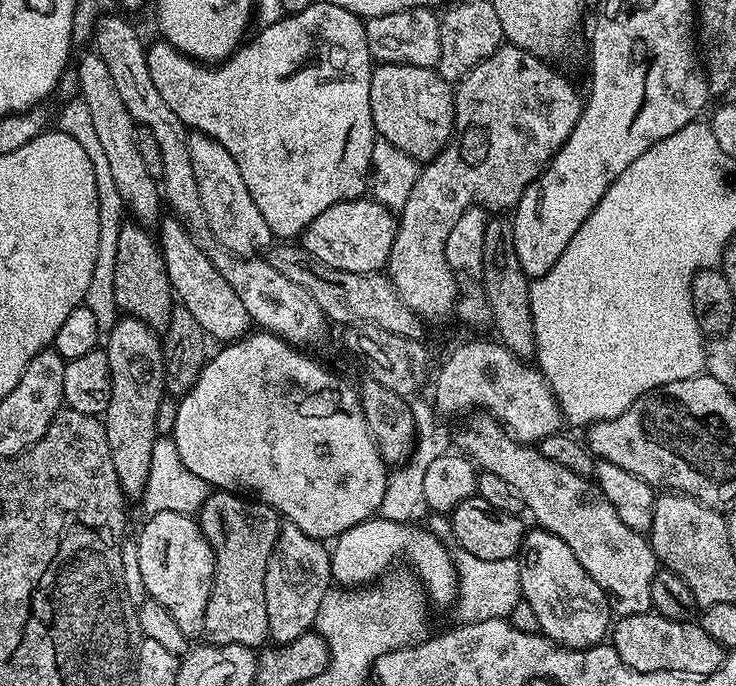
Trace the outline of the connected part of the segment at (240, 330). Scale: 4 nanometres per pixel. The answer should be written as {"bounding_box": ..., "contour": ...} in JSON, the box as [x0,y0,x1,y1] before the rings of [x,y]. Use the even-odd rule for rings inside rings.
{"bounding_box":[158,214,250,342],"contour":[[[168,214],[159,221],[158,243],[164,253],[164,265],[168,281],[172,284],[175,299],[194,314],[198,326],[202,326],[205,337],[212,336],[219,342],[235,342],[250,332],[250,321],[246,314],[246,306],[242,306],[242,298],[234,294],[234,286],[222,278],[222,274],[214,266],[211,255],[200,249],[197,237],[189,232],[179,218]]]}

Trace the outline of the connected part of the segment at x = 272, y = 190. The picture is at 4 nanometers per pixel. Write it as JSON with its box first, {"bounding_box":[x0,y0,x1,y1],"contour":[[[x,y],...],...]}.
{"bounding_box":[148,2,378,238],"contour":[[[314,2],[306,6],[303,12],[286,14],[283,19],[273,24],[265,24],[256,37],[240,45],[227,60],[209,66],[207,63],[193,60],[191,56],[181,56],[174,46],[167,44],[162,38],[157,39],[157,44],[149,43],[148,65],[150,78],[154,78],[154,86],[158,86],[158,94],[170,106],[170,110],[180,113],[182,122],[189,126],[198,126],[199,131],[207,136],[214,136],[226,150],[230,150],[230,158],[238,162],[238,170],[242,174],[242,182],[246,182],[246,190],[250,190],[250,198],[254,198],[254,206],[262,210],[262,218],[266,218],[266,226],[270,226],[273,237],[296,238],[304,231],[304,227],[322,210],[334,206],[339,200],[355,200],[365,195],[370,184],[372,170],[372,147],[378,139],[376,127],[372,125],[370,114],[370,78],[374,61],[370,54],[370,46],[366,40],[365,21],[352,12],[345,12],[342,6],[334,6],[331,2]]]}

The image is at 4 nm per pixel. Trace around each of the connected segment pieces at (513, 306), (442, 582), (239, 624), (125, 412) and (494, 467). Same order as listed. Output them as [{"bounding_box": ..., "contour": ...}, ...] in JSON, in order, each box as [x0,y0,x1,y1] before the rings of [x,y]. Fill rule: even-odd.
[{"bounding_box":[482,214,536,361],"contour":[[[496,214],[489,219],[486,243],[482,246],[482,270],[482,283],[486,298],[490,298],[490,314],[499,343],[504,344],[506,350],[513,352],[520,360],[531,361],[536,355],[536,339],[534,314],[530,314],[530,277],[522,270],[522,262],[518,262],[511,215]]]},{"bounding_box":[331,518,458,605],"contour":[[[373,518],[362,522],[358,526],[350,526],[350,530],[337,536],[331,545],[332,553],[332,579],[340,586],[367,586],[380,579],[393,567],[395,560],[405,560],[407,567],[414,570],[414,574],[420,579],[424,591],[428,593],[428,599],[433,605],[453,605],[458,595],[458,577],[456,574],[456,562],[453,553],[448,553],[448,548],[432,532],[427,532],[420,524],[403,524],[402,522],[390,522]]]},{"bounding_box":[198,490,282,649],"contour":[[[216,490],[200,508],[198,523],[216,559],[216,577],[212,583],[210,602],[206,602],[204,636],[207,643],[259,649],[269,639],[266,566],[282,527],[282,517],[270,505],[261,504],[255,498]]]},{"bounding_box":[102,316,166,497],"contour":[[[133,316],[117,319],[112,331],[107,333],[106,344],[107,340],[106,351],[110,362],[112,397],[108,403],[108,409],[102,413],[104,429],[106,430],[106,438],[110,442],[110,458],[114,458],[114,470],[118,474],[120,489],[124,492],[125,497],[139,497],[150,478],[150,462],[158,439],[155,428],[158,404],[162,402],[162,398],[166,394],[164,387],[164,346],[157,329]]]},{"bounding_box":[456,414,658,617],"contour":[[[472,414],[465,420],[468,421],[456,432],[456,444],[460,447],[457,449],[467,456],[477,469],[500,475],[508,485],[518,490],[525,509],[529,513],[532,511],[533,518],[540,523],[537,525],[543,531],[562,538],[562,542],[570,546],[574,558],[582,562],[582,570],[586,570],[586,574],[590,574],[590,578],[598,582],[601,593],[608,597],[609,609],[617,617],[653,611],[652,583],[654,574],[658,571],[658,561],[649,537],[645,533],[630,530],[630,526],[626,526],[626,522],[618,518],[618,510],[610,506],[606,494],[602,494],[602,490],[596,483],[589,483],[585,477],[566,470],[566,466],[558,466],[558,462],[550,462],[550,458],[540,453],[539,447],[522,444],[515,440],[511,432],[494,416]]]}]

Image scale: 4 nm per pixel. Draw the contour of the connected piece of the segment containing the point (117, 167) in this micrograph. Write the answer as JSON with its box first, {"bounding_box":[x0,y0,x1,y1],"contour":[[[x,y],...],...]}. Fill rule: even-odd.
{"bounding_box":[76,50,162,226],"contour":[[[88,50],[80,56],[76,64],[76,80],[80,83],[79,99],[90,106],[90,115],[102,142],[106,158],[110,161],[110,170],[114,173],[114,182],[118,186],[118,194],[122,194],[127,211],[134,215],[135,223],[152,226],[161,219],[160,204],[162,208],[162,188],[157,177],[146,170],[146,162],[142,162],[142,153],[138,150],[136,141],[137,122],[126,110],[126,102],[114,87],[114,78],[106,62],[94,50]]]}

